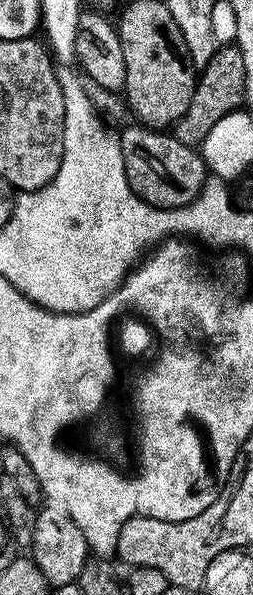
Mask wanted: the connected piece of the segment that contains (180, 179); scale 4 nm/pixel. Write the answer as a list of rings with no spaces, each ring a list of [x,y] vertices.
[[[134,126],[125,128],[119,135],[125,173],[131,188],[154,207],[170,209],[194,203],[209,178],[202,154],[196,148],[177,141],[174,134],[153,127]]]

